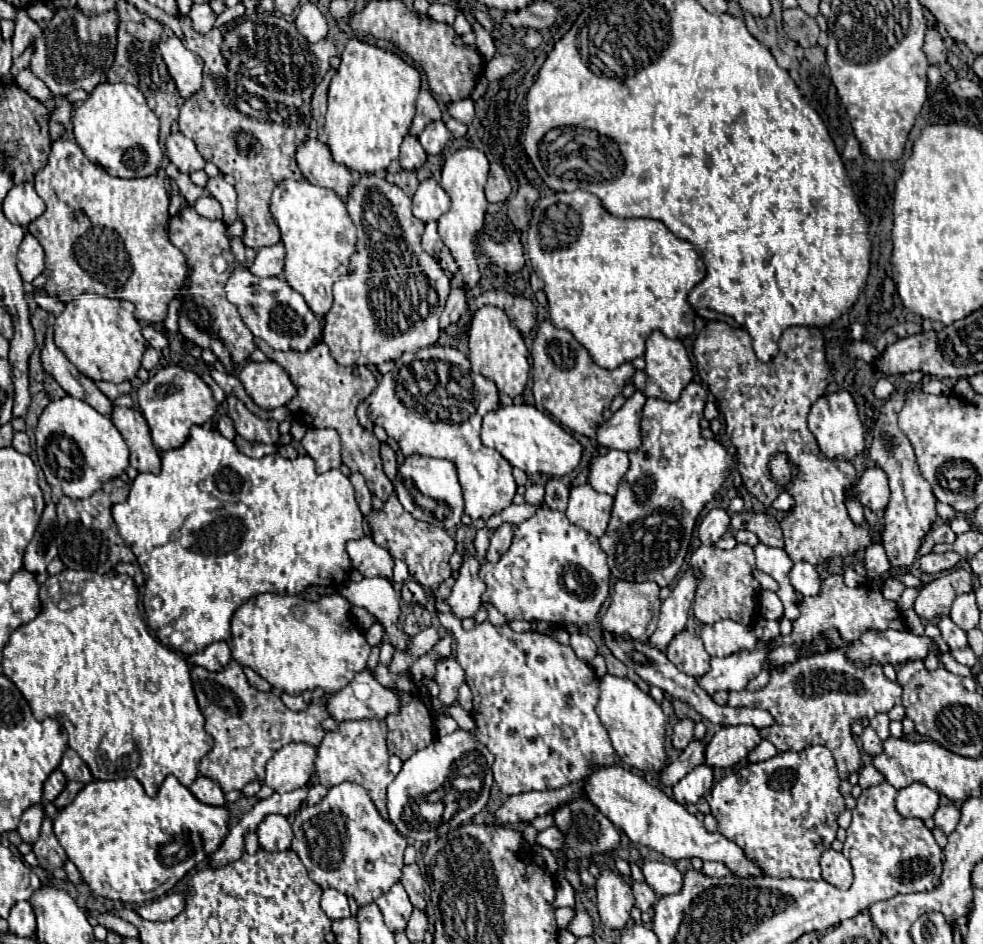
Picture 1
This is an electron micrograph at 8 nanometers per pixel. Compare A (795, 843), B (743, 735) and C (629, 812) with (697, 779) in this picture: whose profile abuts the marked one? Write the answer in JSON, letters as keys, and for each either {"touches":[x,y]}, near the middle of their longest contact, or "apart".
{"A":{"touches":[712,787]},"B":{"touches":[711,765]},"C":{"touches":[676,801]}}

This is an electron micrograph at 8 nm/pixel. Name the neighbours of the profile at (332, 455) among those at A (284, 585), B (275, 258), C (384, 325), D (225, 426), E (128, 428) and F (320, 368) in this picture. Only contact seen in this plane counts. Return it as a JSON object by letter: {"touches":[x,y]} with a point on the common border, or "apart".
{"A":{"touches":[314,464]},"B":"apart","C":"apart","D":"apart","E":"apart","F":{"touches":[337,433]}}

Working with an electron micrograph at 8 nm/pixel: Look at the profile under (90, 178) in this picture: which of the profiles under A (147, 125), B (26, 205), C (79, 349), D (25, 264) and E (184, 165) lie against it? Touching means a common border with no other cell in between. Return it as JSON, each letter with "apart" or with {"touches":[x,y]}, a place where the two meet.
{"A":{"touches":[105,169]},"B":{"touches":[42,200]},"C":{"touches":[114,298]},"D":{"touches":[41,247]},"E":"apart"}

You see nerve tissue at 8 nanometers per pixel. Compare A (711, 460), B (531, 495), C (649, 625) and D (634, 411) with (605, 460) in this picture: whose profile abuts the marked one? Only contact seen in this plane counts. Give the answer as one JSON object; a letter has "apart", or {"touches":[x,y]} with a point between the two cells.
{"A":{"touches":[624,475]},"B":"apart","C":"apart","D":{"touches":[617,449]}}

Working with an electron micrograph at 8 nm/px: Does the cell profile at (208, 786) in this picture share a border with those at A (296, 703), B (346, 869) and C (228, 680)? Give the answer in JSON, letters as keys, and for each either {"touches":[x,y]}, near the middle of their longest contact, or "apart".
{"A":"apart","B":"apart","C":{"touches":[213,781]}}

